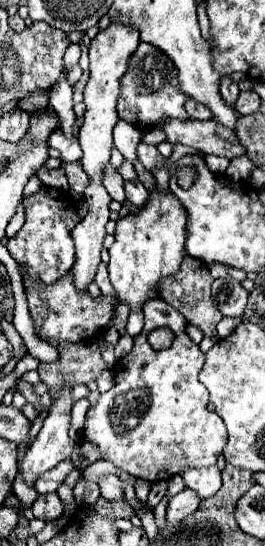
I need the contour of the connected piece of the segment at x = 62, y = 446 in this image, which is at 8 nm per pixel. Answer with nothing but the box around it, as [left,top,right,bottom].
[19,390,73,488]

